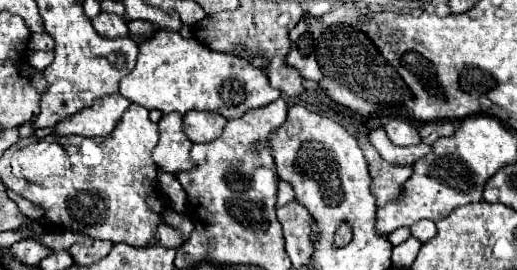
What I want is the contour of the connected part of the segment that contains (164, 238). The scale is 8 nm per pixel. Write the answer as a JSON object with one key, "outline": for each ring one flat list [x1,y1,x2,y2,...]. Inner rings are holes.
{"outline":[[169,225,159,227,159,237,155,241,157,241,157,245,163,245,163,247,179,247,183,243,181,235,175,229,171,229]]}

